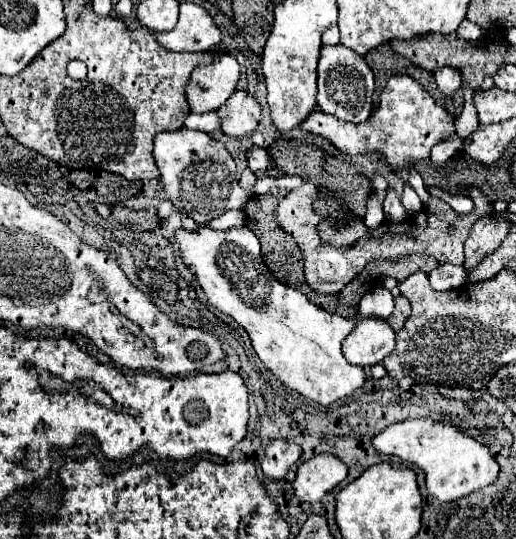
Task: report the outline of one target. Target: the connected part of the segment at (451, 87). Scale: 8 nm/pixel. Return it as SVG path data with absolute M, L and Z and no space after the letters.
M439 68L433 74L435 74L435 82L437 82L439 90L445 96L451 96L455 90L459 90L461 76L459 76L459 72L455 68Z

